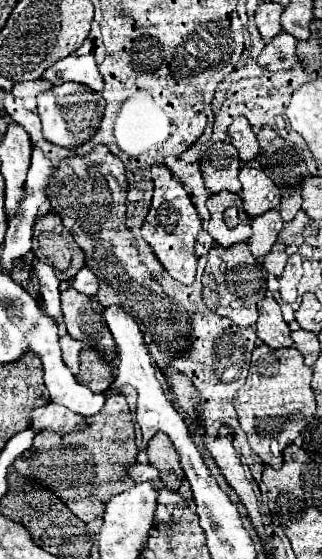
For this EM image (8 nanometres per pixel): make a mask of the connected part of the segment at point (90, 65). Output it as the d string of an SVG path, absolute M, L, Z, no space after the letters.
M68 55L60 59L56 65L48 67L42 75L46 81L52 85L62 85L64 81L76 81L82 83L94 91L104 89L104 79L98 71L98 65L94 57L78 57L78 55Z

